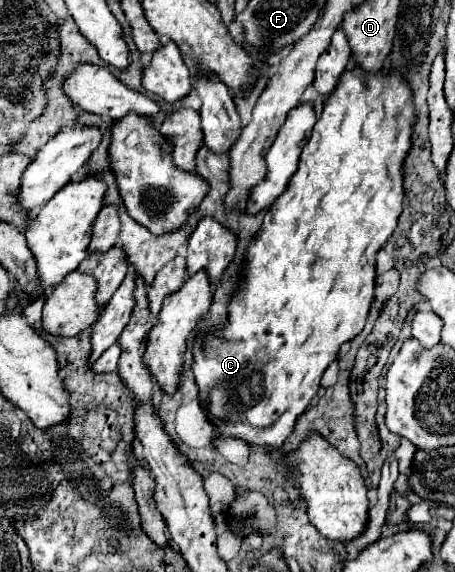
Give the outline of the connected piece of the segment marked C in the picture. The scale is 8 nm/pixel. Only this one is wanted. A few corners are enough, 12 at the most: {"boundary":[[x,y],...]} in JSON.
{"boundary":[[343,72],[289,112],[229,320],[221,434],[281,448],[375,300],[415,106]]}

